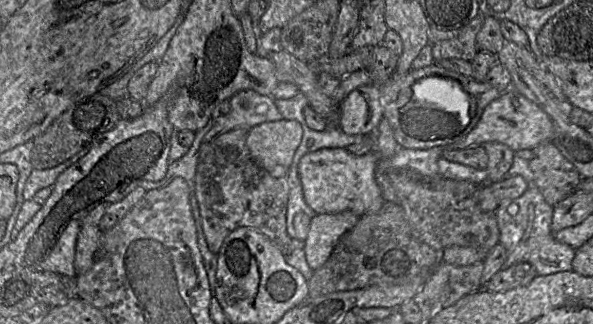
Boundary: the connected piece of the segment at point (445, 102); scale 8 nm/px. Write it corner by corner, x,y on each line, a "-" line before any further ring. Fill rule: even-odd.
438,75
417,81
412,87
410,101
420,101
425,105
435,105
446,110
470,108
473,116
473,99
462,85
456,80

